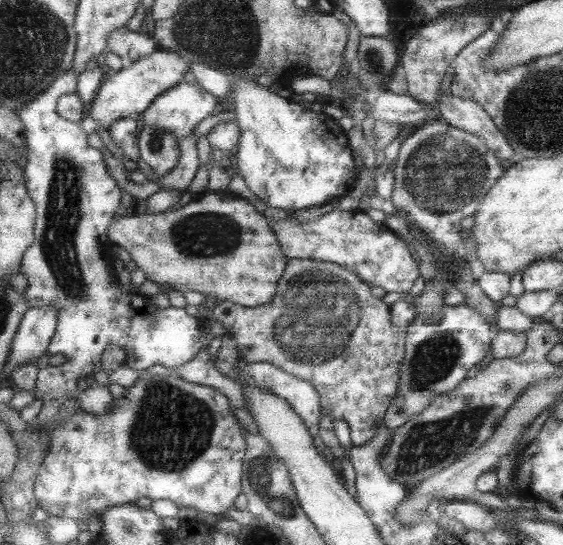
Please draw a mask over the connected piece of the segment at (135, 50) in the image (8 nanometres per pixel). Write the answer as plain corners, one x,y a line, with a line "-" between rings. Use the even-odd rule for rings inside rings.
123,27
110,36
109,51
122,56
126,68
142,58
152,56
158,50
160,44
151,33
141,34

